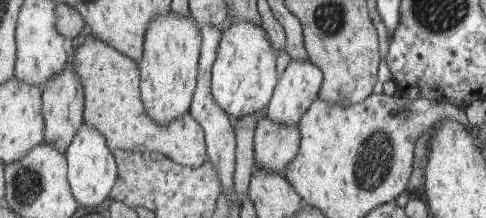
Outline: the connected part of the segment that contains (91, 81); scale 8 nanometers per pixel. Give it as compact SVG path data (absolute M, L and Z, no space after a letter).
M88 35L84 44L80 45L75 53L74 68L82 77L85 85L86 106L84 121L96 127L106 137L107 143L113 152L121 148L123 151L140 149L147 152L163 153L171 161L190 167L199 167L203 162L209 161L208 147L206 146L206 132L203 126L195 119L191 111L175 117L171 123L157 123L150 117L142 98L142 79L140 64L131 56L115 49L105 40Z

